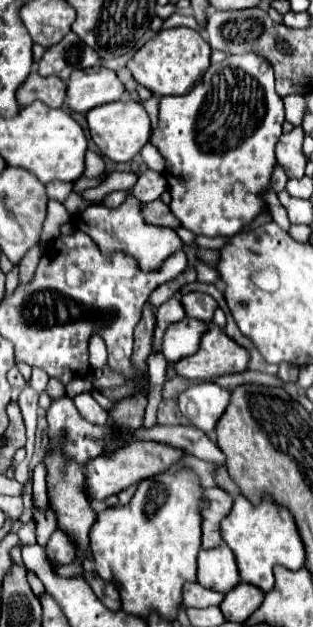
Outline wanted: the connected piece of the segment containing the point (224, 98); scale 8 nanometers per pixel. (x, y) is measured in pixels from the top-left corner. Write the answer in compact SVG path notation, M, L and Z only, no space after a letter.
M256 53L228 55L222 63L210 65L202 81L186 95L160 99L160 121L150 141L166 159L164 177L172 195L170 209L182 227L196 235L218 237L236 235L246 223L264 211L266 203L258 199L260 191L270 187L270 175L276 165L274 147L282 135L284 105L274 91L274 71L266 59Z

